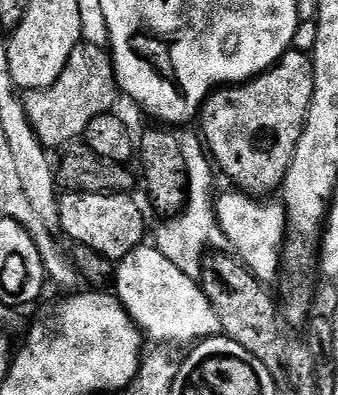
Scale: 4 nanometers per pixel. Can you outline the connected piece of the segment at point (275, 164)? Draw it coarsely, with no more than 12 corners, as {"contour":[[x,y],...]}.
{"contour":[[312,57],[203,103],[202,139],[248,194],[282,185],[315,90]]}

